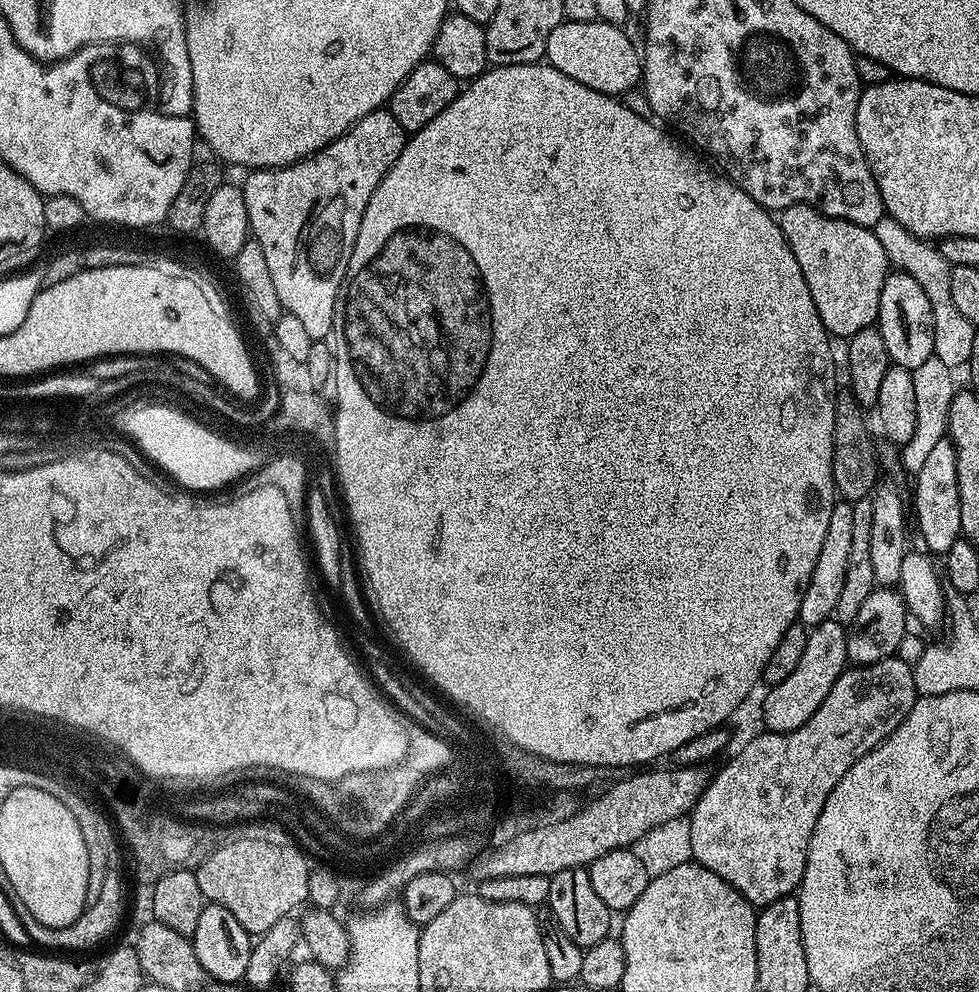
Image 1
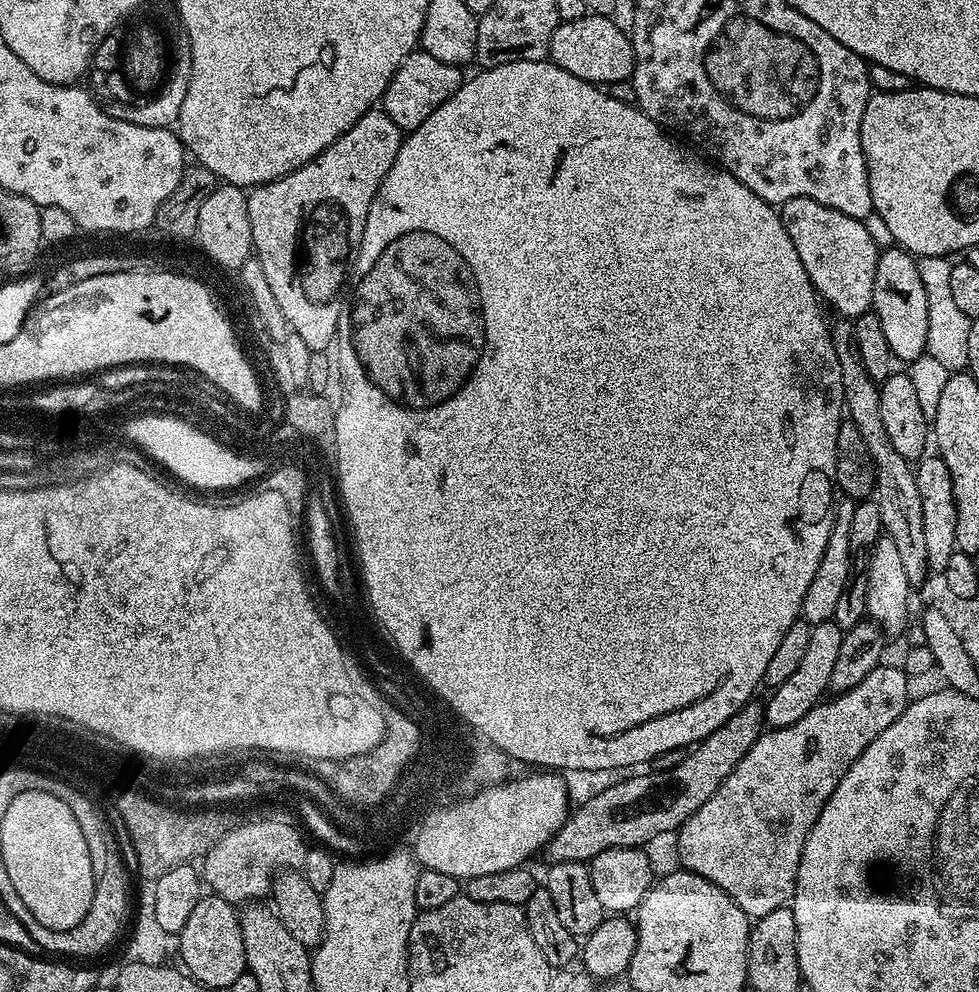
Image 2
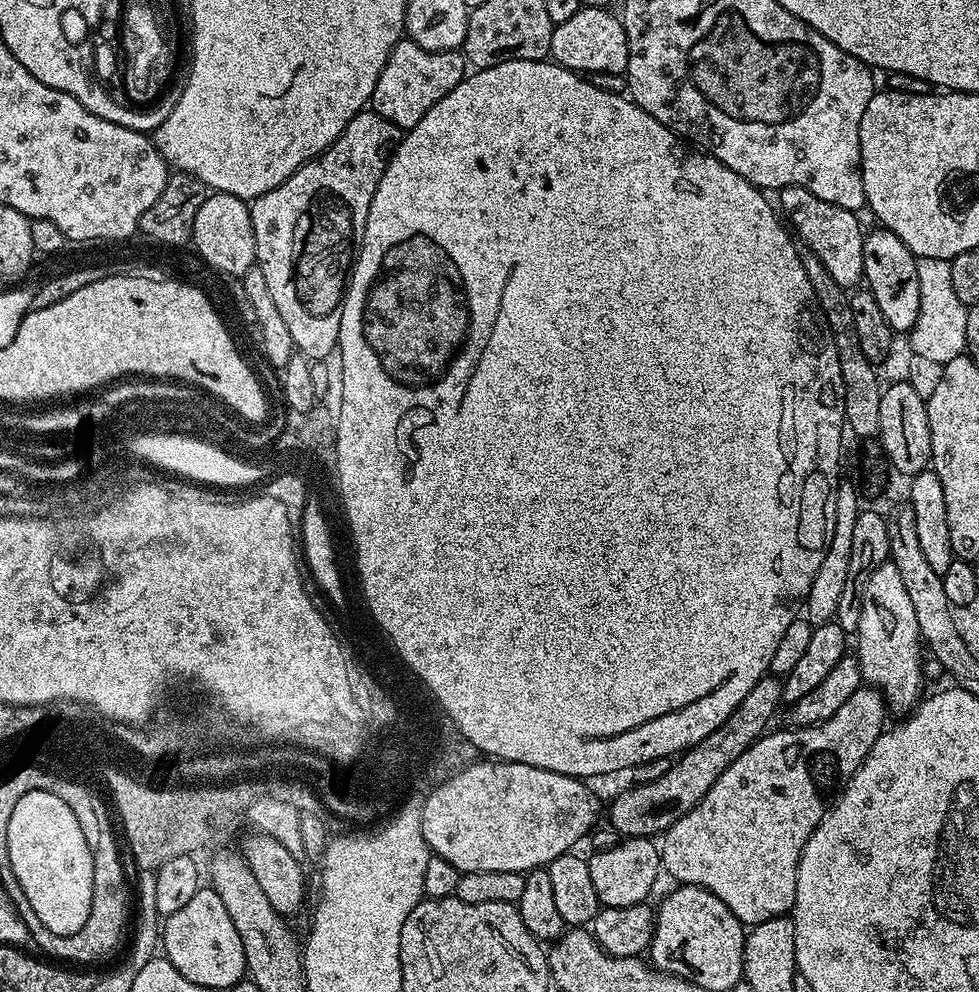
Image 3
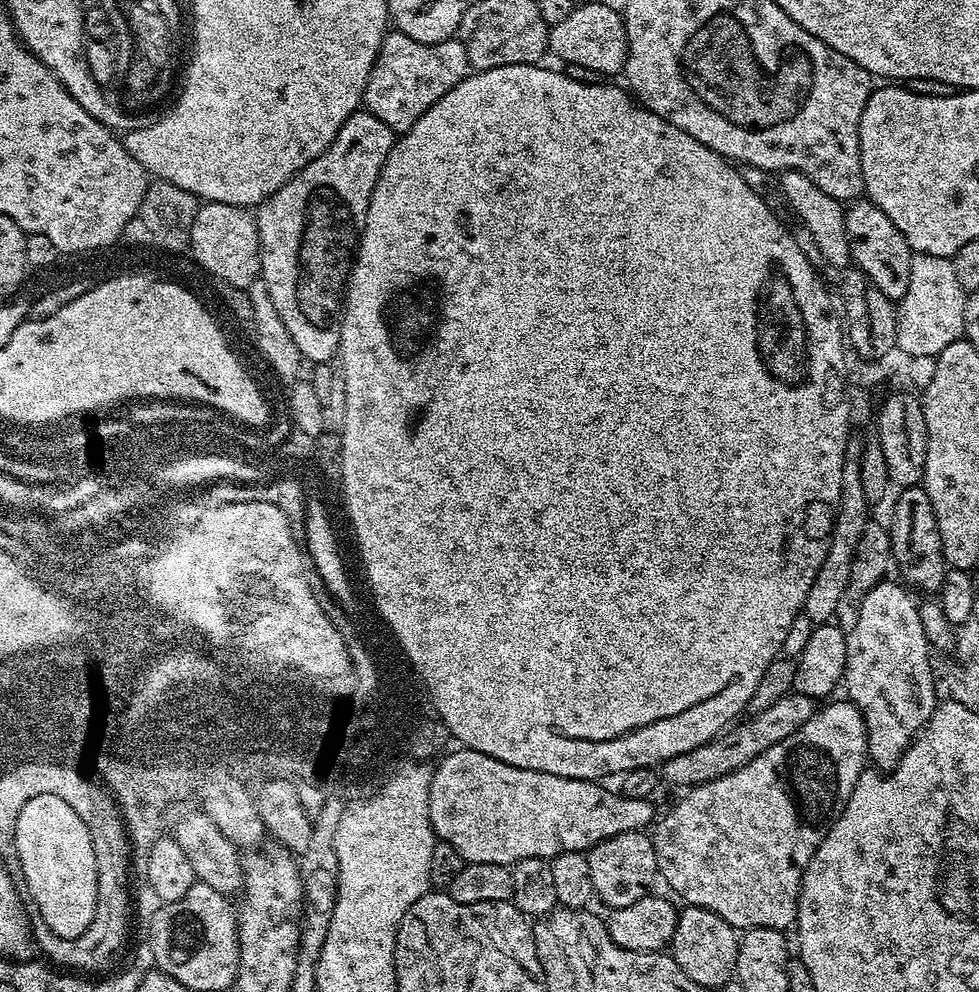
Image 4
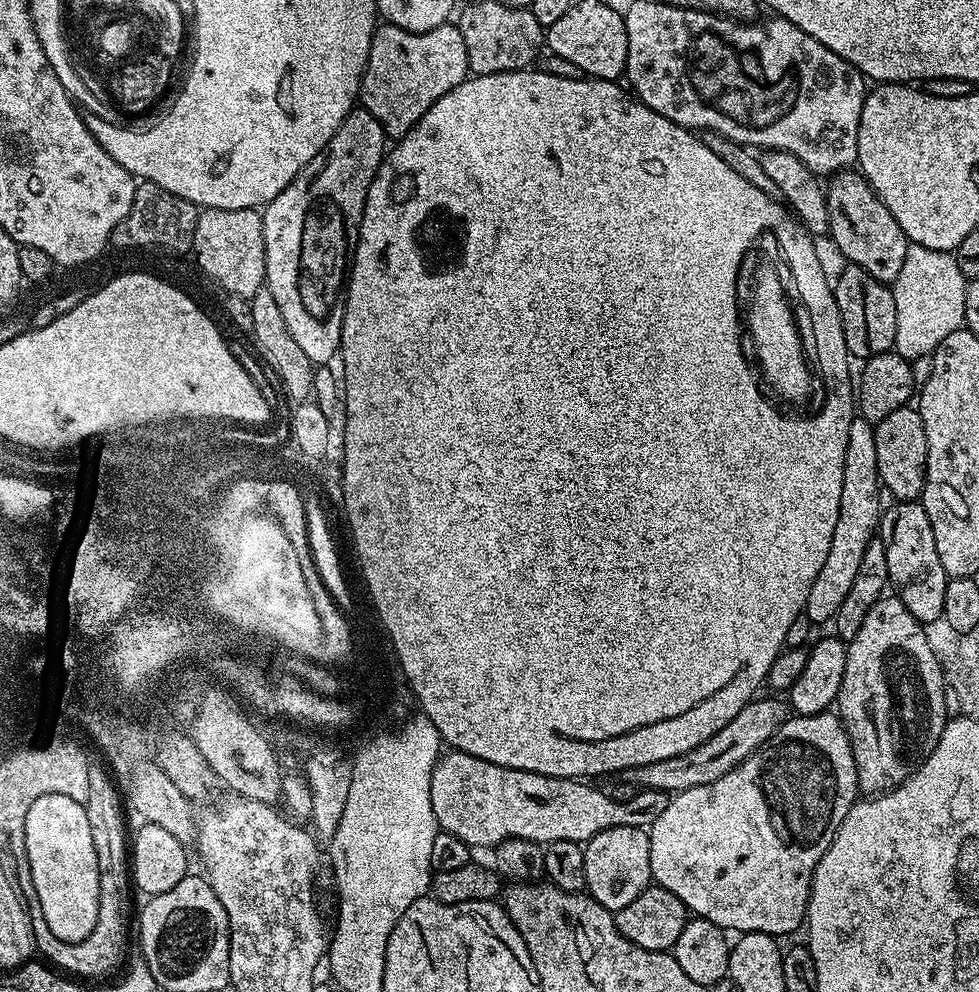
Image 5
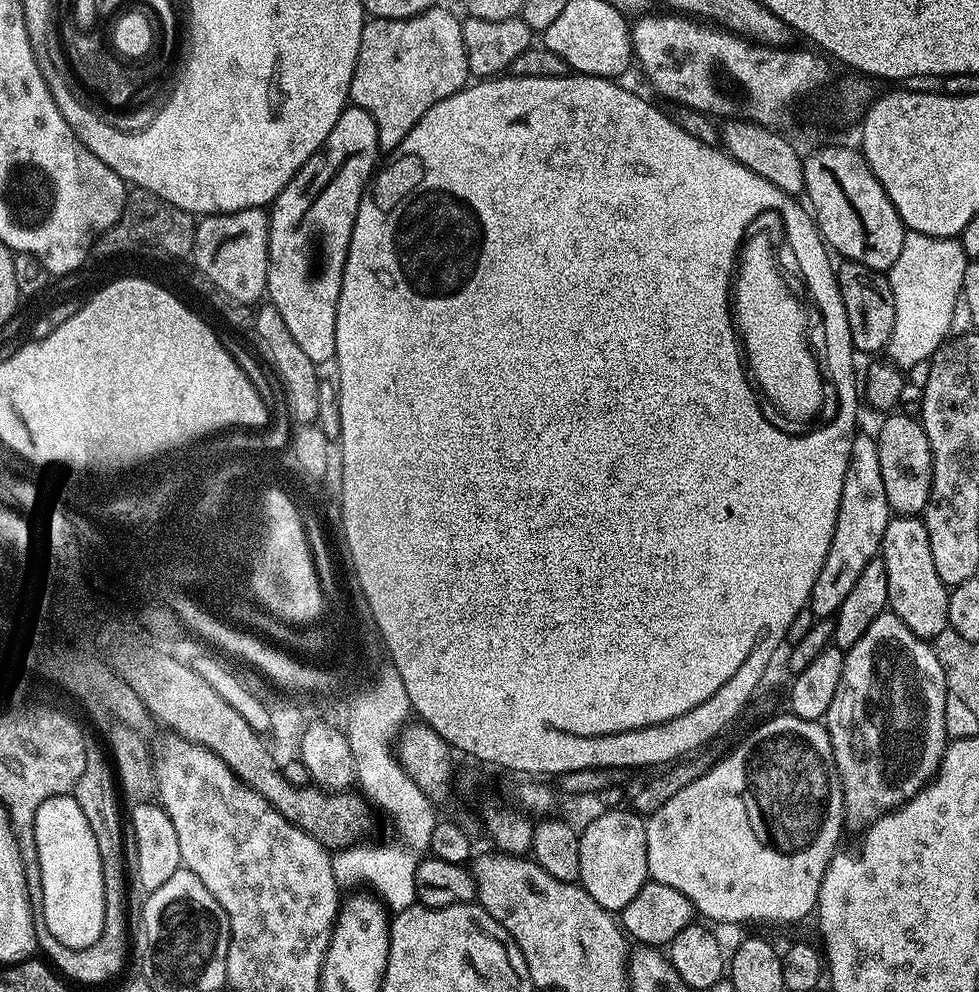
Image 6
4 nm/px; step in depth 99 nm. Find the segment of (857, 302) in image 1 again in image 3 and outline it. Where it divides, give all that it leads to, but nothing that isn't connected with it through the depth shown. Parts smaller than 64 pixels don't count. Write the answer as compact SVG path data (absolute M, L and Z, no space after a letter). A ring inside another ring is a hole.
M802 186L779 189L778 196L779 211L786 217L794 232L796 227L795 235L799 243L810 246L810 250L818 254L818 262L826 266L826 270L833 276L834 282L838 282L838 286L846 290L855 289L864 279L862 246L866 232L865 229L860 229L859 215L842 206L834 206L834 202L822 202L822 198L810 194L810 190Z

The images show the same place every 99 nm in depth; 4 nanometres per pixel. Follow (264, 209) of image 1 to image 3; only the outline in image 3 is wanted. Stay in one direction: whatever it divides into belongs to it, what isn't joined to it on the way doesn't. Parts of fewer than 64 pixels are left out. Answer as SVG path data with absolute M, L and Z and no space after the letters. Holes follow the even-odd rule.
M371 110L356 113L356 117L342 130L342 134L333 142L321 156L314 157L310 162L306 162L300 167L292 177L282 186L262 194L256 200L251 201L252 225L254 226L254 242L256 243L256 264L262 270L266 282L270 286L270 294L274 298L274 306L278 306L282 319L286 321L286 327L290 330L290 338L294 338L296 352L308 358L312 362L324 362L328 355L337 351L340 343L340 306L346 291L346 281L350 276L350 269L354 263L354 253L358 248L358 241L364 237L364 227L368 217L368 207L374 198L374 190L378 190L378 182L386 170L388 160L396 150L396 145L400 142L402 130L394 126L394 122L386 122L378 113Z

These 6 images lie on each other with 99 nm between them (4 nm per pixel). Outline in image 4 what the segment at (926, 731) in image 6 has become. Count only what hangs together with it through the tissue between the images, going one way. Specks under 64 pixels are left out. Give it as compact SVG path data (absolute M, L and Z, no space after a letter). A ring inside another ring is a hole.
M892 578L884 579L881 584L874 586L874 590L870 590L870 594L866 594L862 610L858 614L858 626L854 626L854 630L846 634L848 641L843 678L846 688L848 684L846 696L864 716L868 759L880 770L891 770L896 767L912 741L928 727L928 720L934 714L938 703L936 680L932 677L933 653L930 651L926 632L919 618L920 605L916 600L912 601L911 594L913 595L903 583L895 584Z

